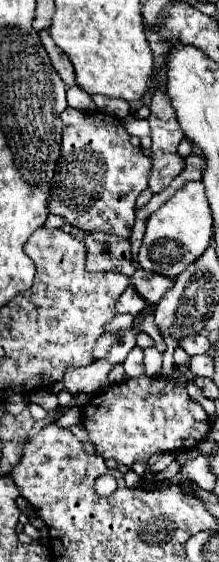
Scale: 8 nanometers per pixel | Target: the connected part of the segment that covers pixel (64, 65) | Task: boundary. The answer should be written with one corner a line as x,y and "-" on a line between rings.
42,30
38,34
40,34
40,40
42,40
42,44
44,44
44,48
46,48
48,56
50,56
50,62
52,62
54,70
58,72
58,76
64,80
66,86
74,86
74,66
70,64
68,56
54,44
48,30

